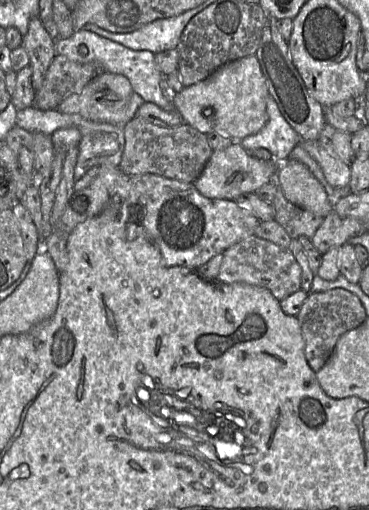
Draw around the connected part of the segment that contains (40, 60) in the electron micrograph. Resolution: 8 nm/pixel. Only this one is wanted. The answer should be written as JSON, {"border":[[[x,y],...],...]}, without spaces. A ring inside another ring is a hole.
{"border":[[[37,16],[30,19],[28,31],[22,36],[21,47],[30,58],[32,85],[37,91],[41,88],[46,72],[56,55],[55,40],[45,30]]]}

